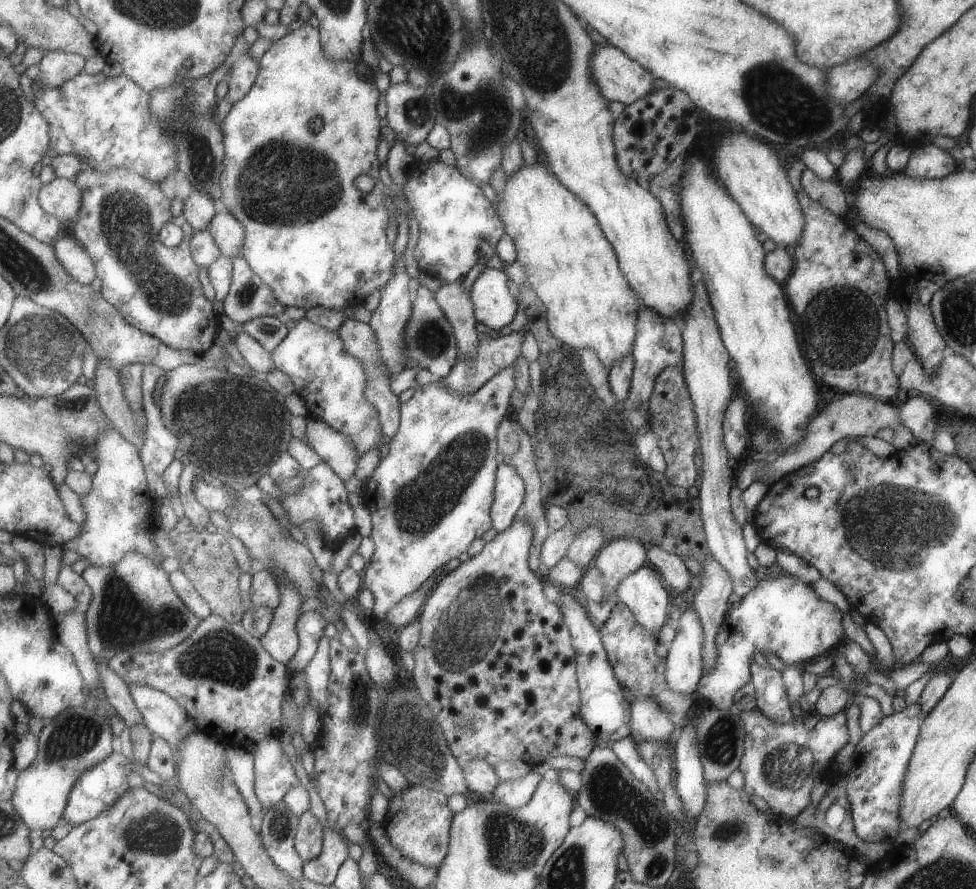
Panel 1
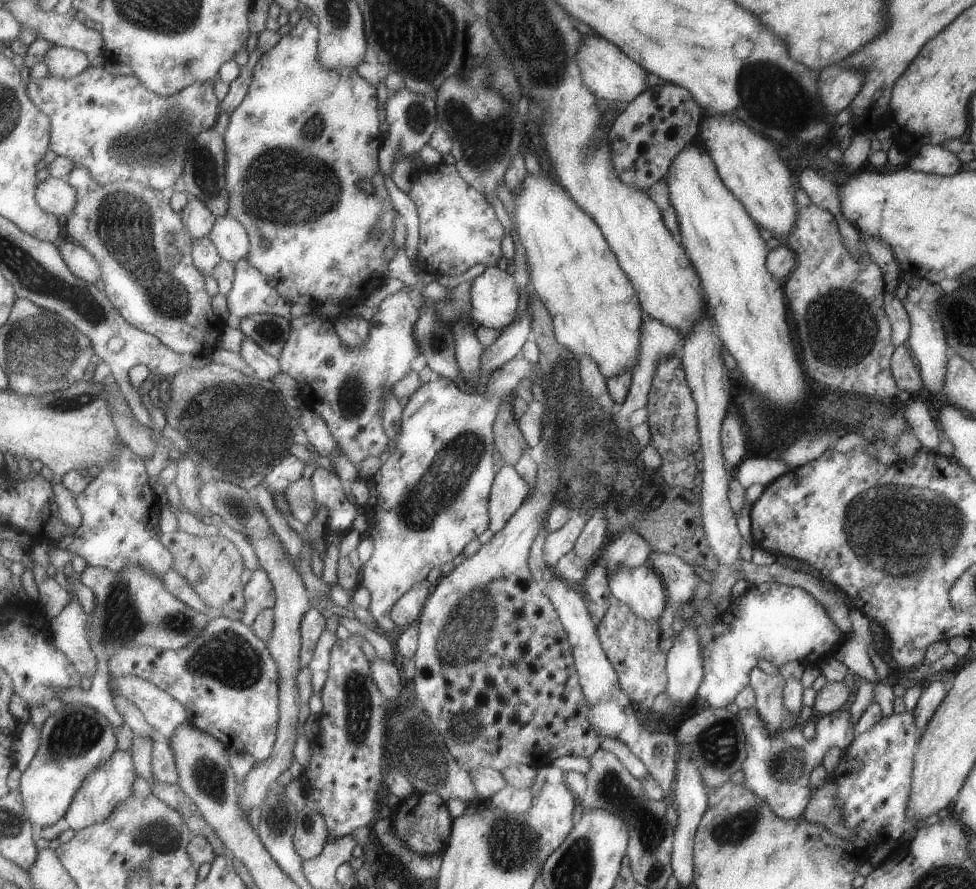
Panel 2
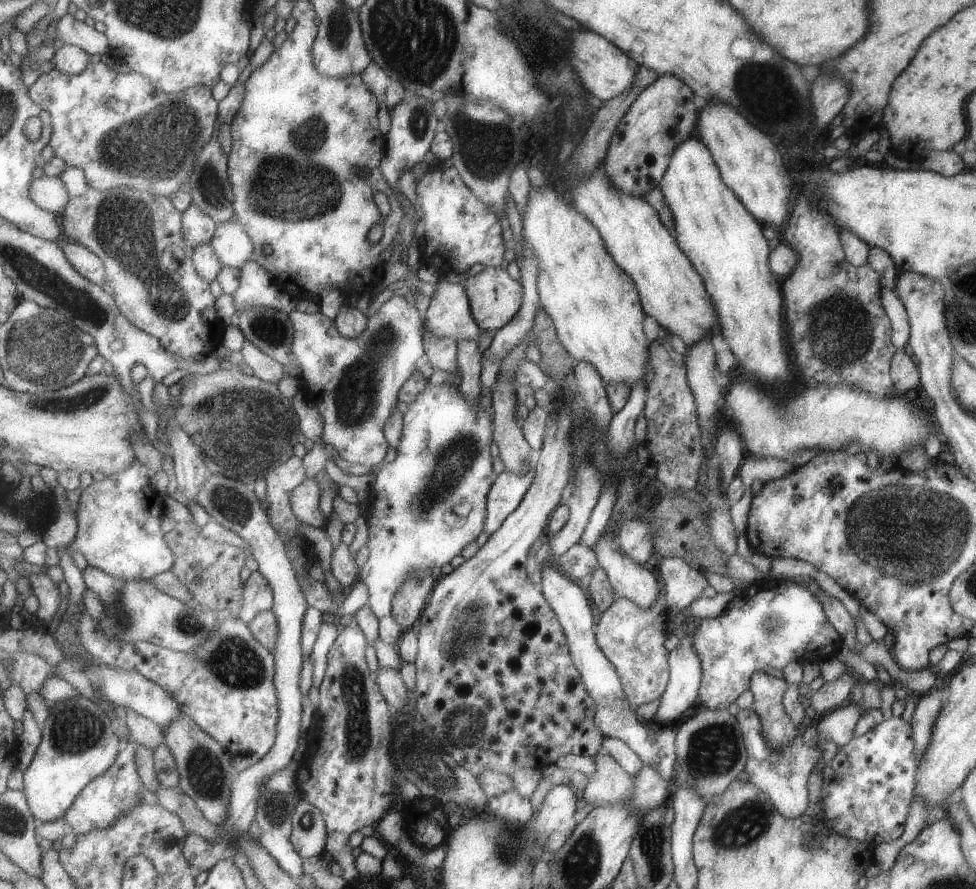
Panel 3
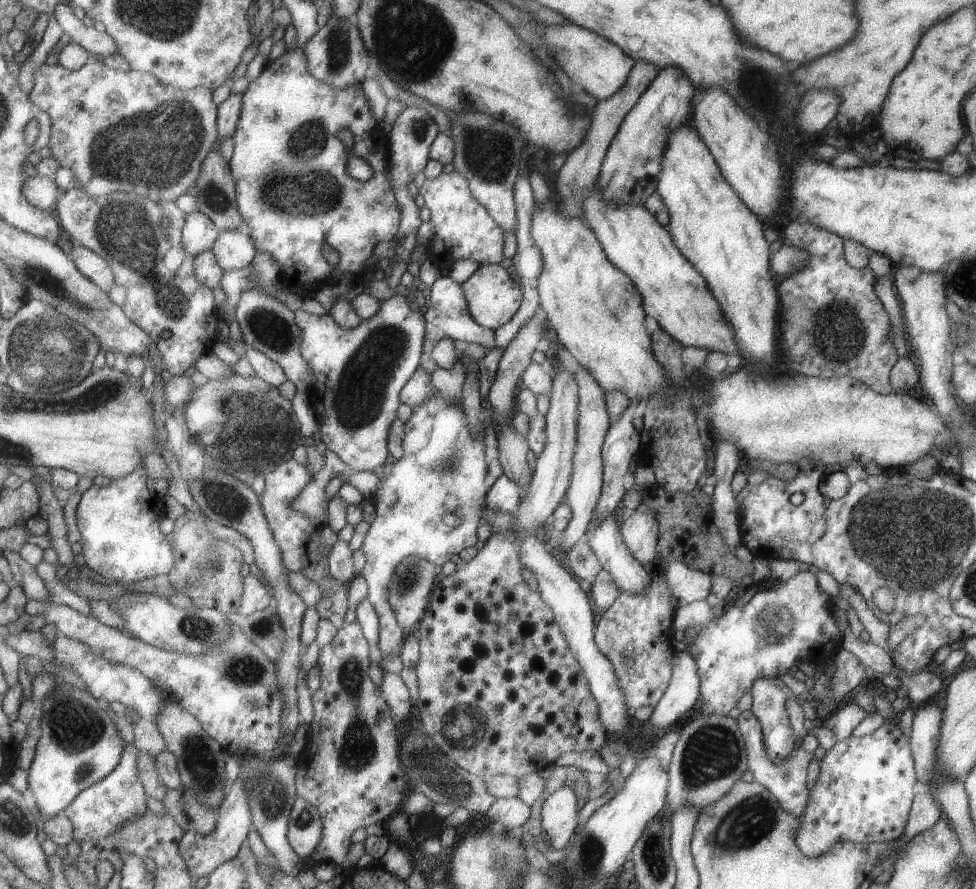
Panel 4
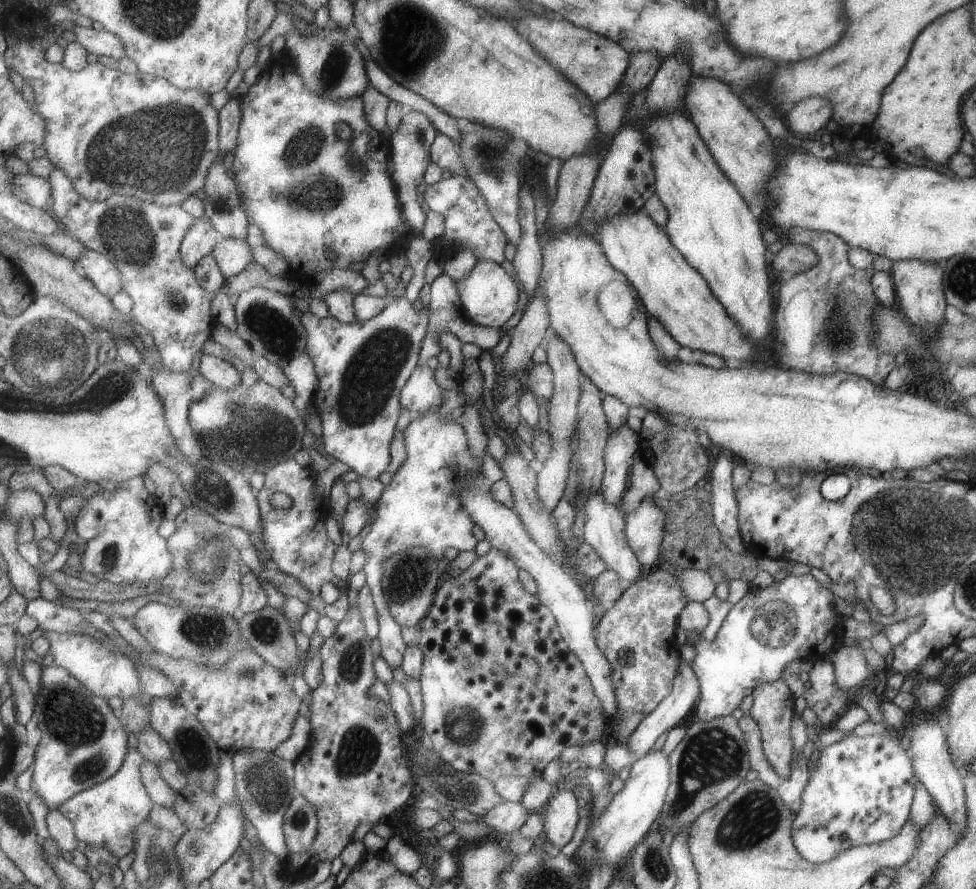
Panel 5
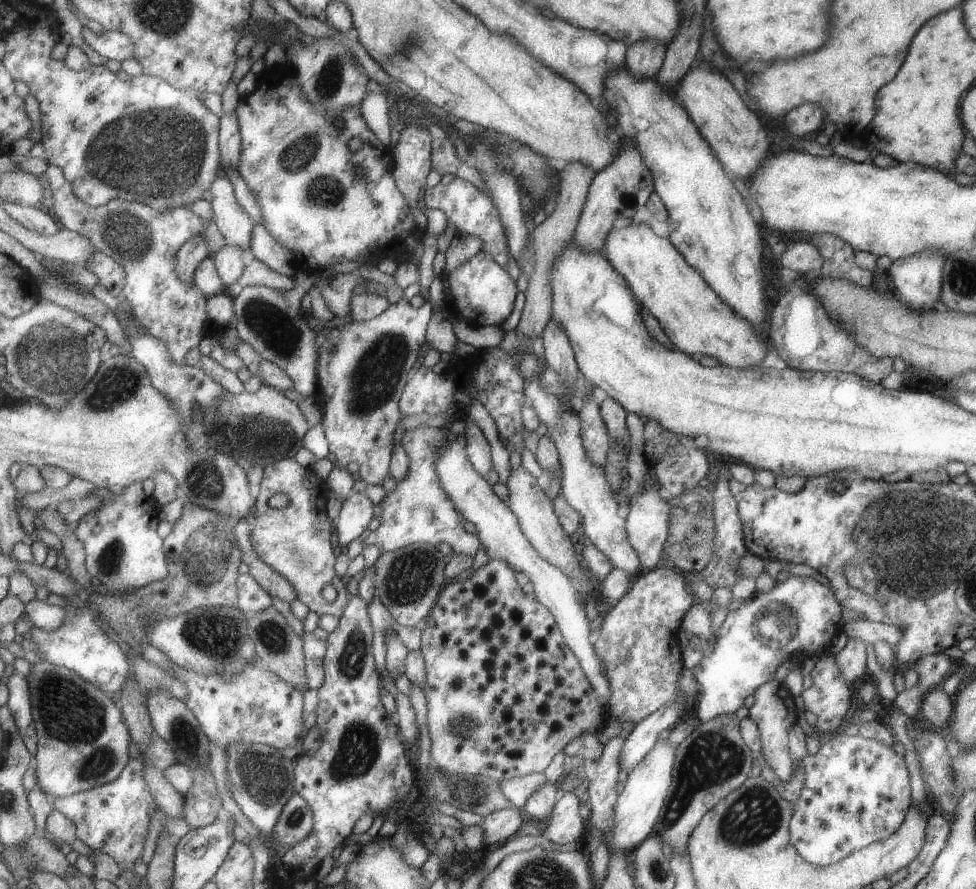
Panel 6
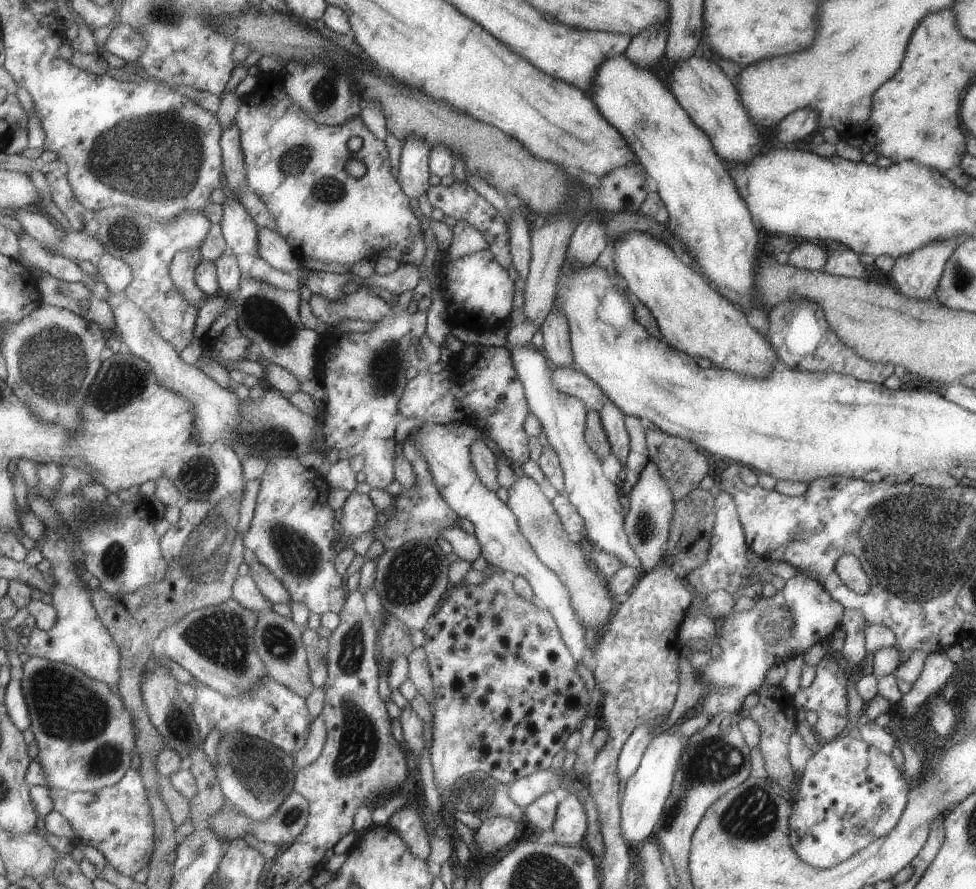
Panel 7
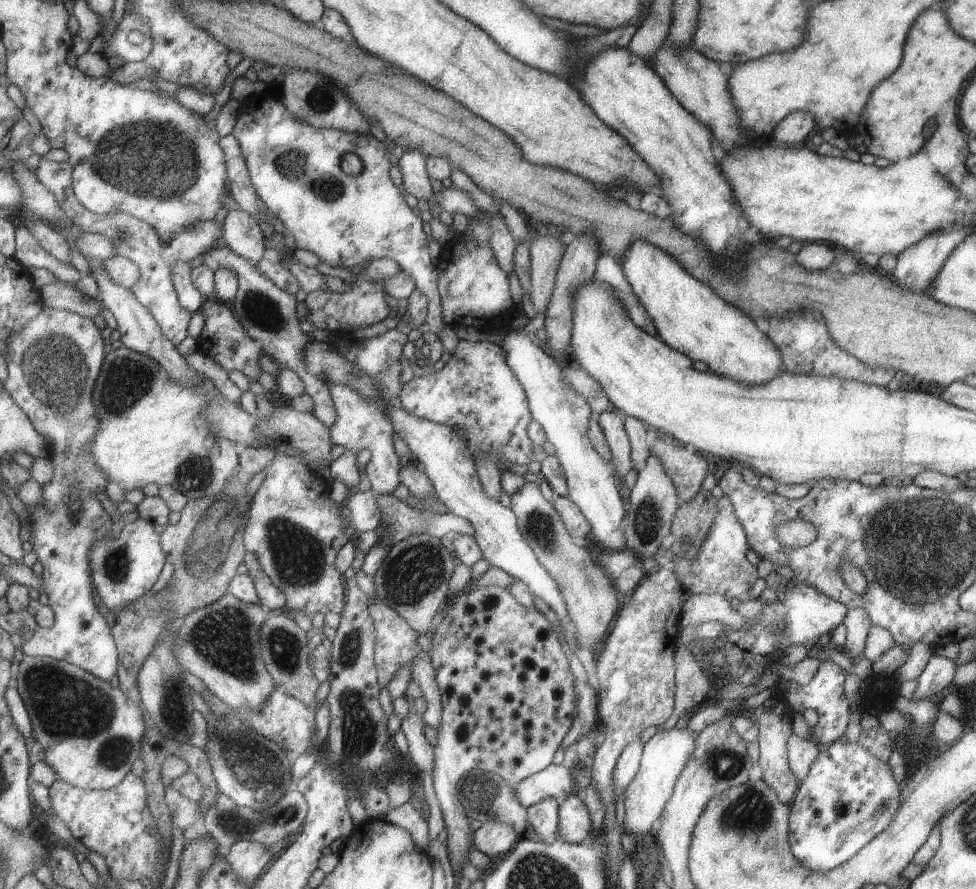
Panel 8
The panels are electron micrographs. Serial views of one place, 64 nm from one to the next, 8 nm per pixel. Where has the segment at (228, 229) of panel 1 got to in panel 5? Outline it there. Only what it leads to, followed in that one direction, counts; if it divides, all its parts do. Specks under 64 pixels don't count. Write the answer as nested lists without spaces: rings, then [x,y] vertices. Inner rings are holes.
[[[225,236],[217,243],[214,255],[227,281],[241,274],[254,260],[254,254],[247,239],[244,241]]]

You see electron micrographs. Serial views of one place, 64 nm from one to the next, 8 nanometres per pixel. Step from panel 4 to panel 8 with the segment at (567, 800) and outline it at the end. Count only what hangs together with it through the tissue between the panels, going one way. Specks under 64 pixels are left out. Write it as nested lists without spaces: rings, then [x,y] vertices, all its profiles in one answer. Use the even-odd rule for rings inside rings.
[[[569,796],[560,804],[560,836],[570,843],[580,843],[587,838],[592,822],[584,801]]]

